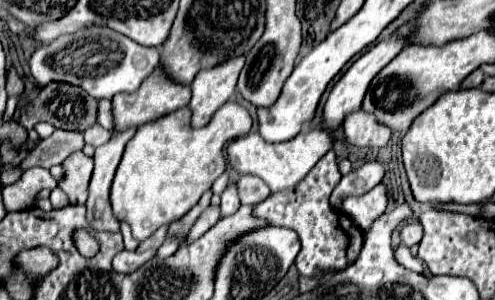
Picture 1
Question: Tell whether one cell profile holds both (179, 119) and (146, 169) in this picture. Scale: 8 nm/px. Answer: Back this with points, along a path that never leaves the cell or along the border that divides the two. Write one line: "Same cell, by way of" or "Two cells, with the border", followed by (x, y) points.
Same cell, by way of (158, 145)

